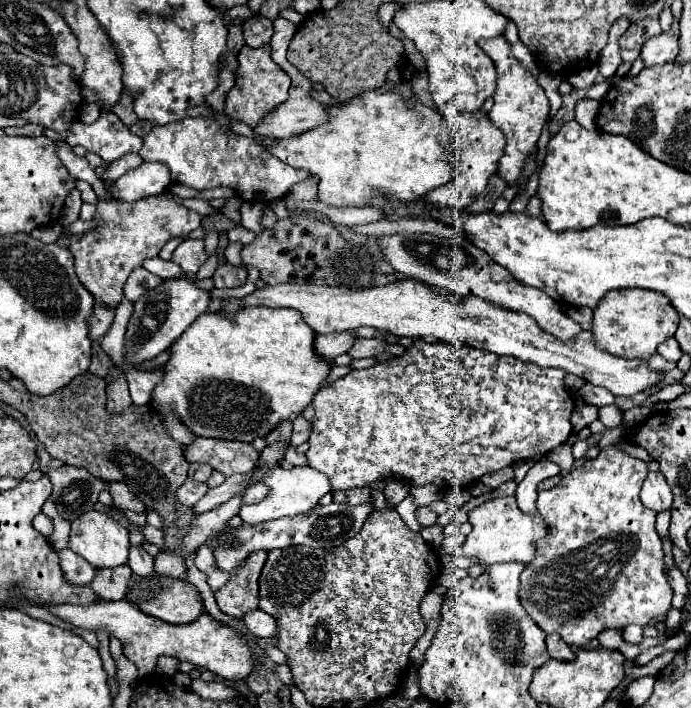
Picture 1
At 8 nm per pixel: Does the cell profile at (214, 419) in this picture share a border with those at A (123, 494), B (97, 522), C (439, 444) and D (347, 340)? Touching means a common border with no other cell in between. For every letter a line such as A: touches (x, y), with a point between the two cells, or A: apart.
A: apart
B: apart
C: touches (317, 392)
D: touches (319, 352)

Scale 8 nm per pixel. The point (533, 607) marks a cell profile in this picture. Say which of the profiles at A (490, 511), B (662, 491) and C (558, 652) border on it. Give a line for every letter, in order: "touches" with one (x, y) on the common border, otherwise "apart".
A: touches (540, 539)
B: touches (640, 497)
C: touches (562, 638)

